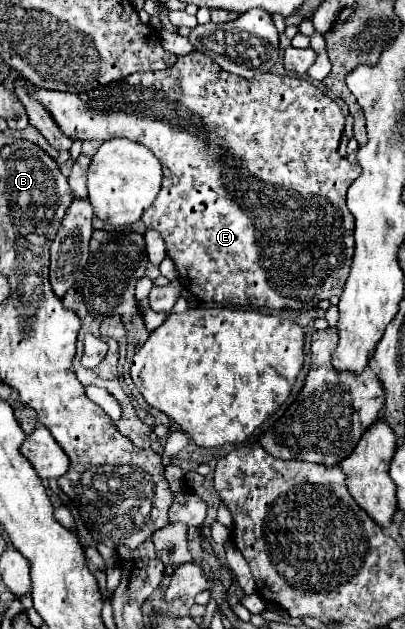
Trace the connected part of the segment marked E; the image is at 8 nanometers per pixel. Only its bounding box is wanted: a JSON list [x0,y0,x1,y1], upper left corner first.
[32,51,362,311]

